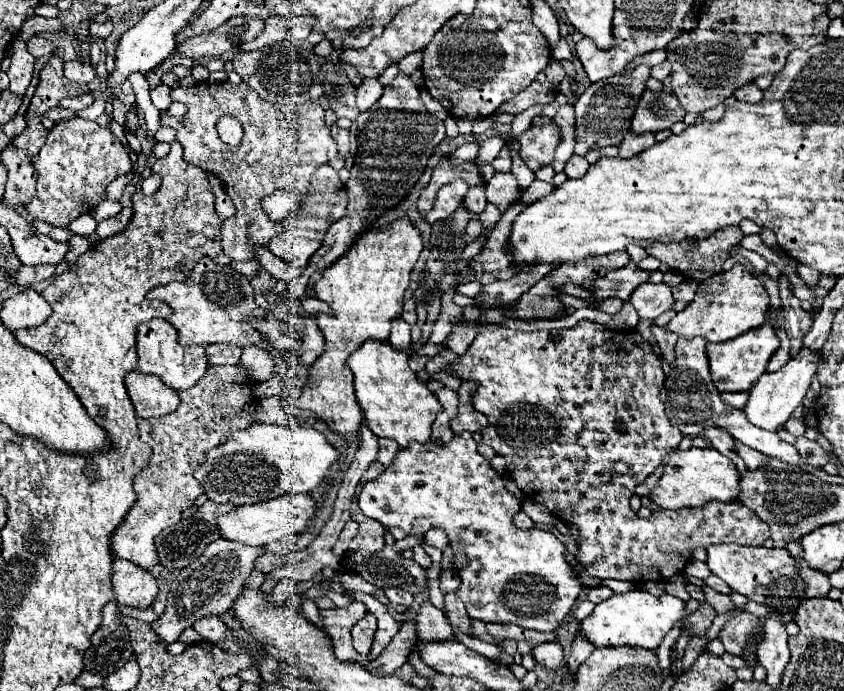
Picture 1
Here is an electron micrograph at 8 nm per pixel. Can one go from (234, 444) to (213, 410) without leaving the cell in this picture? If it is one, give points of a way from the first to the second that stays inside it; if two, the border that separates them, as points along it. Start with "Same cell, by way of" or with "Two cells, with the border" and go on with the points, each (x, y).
Two cells, with the border (205, 490), (194, 478), (194, 472), (196, 472), (197, 467), (201, 463), (205, 462), (206, 452), (222, 444), (233, 431), (249, 428), (254, 422)

